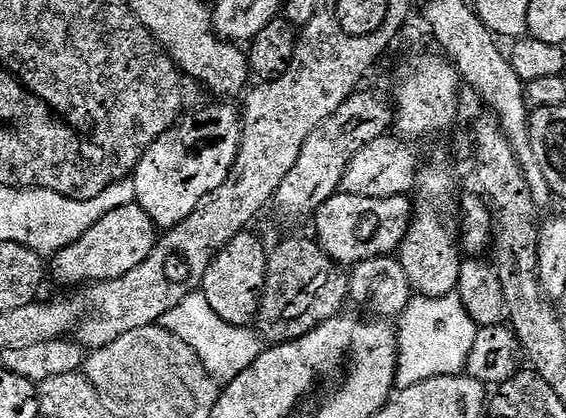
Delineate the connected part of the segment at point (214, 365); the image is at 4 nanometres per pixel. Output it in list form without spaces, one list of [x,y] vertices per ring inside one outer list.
[[[202,291],[190,293],[172,311],[162,316],[160,324],[187,344],[215,382],[236,380],[264,351],[264,344],[253,333],[253,328],[233,325],[220,319]]]

